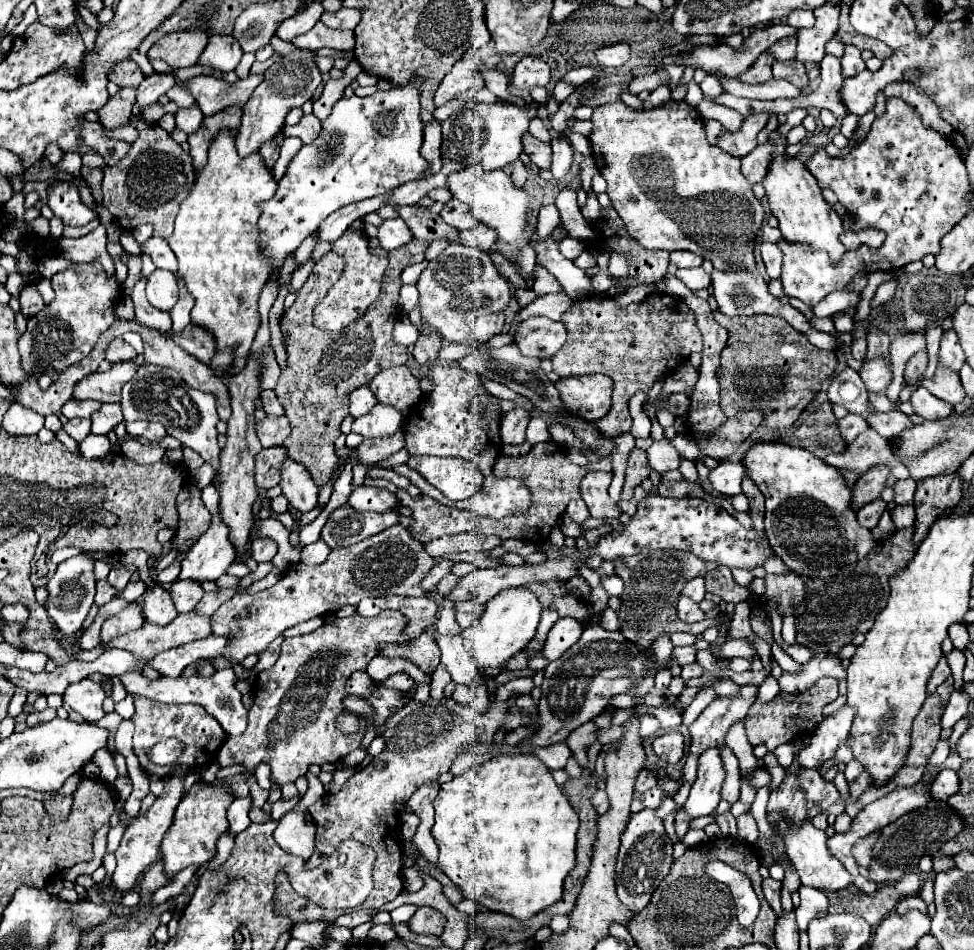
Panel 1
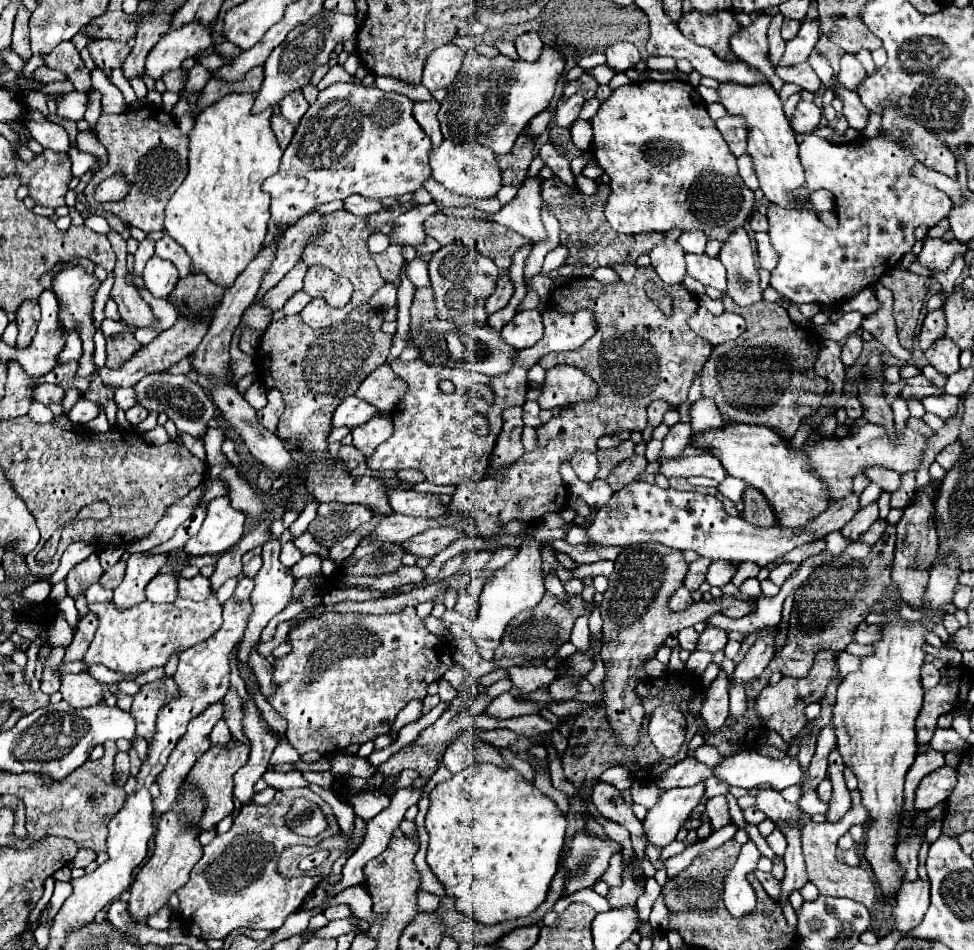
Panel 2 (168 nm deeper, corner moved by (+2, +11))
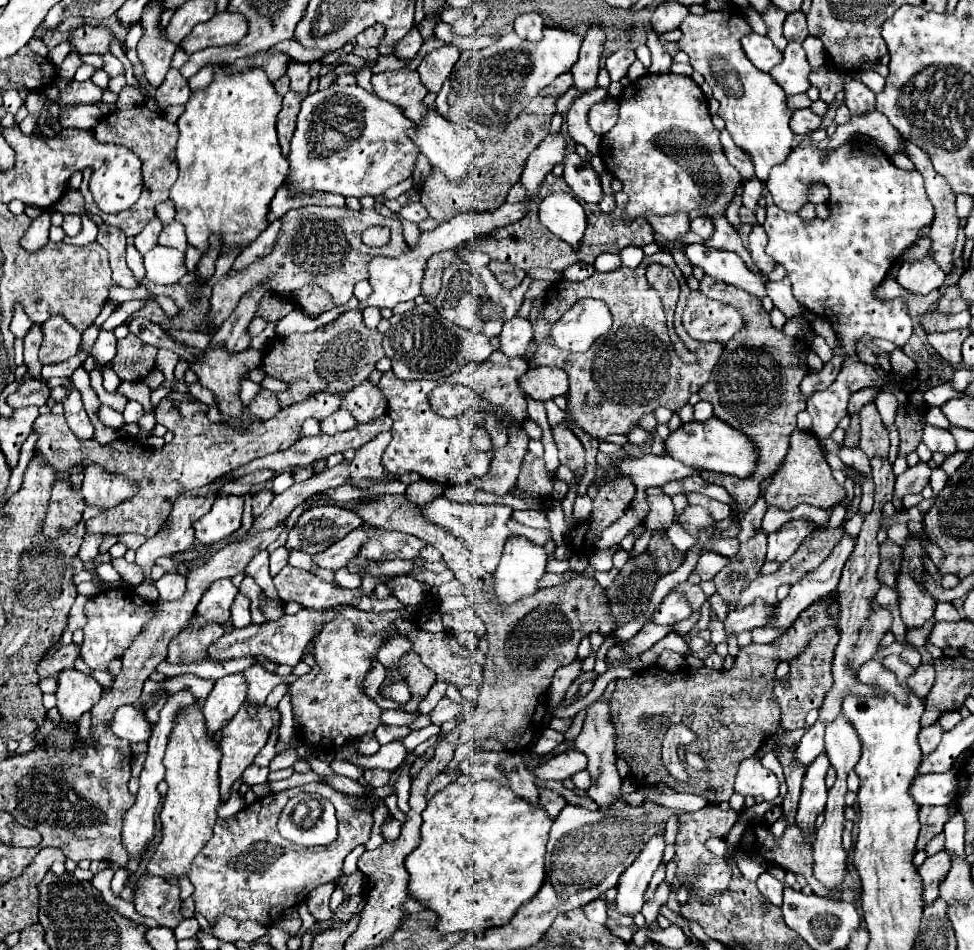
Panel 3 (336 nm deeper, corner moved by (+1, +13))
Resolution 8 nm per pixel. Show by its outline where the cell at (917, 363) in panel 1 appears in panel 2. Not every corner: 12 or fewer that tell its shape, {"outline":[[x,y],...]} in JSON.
{"outline":[[942,308],[926,314],[916,338],[920,350],[928,350],[944,336]]}

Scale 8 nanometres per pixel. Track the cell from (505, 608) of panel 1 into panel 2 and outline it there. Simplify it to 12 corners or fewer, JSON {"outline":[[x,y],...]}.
{"outline":[[538,540],[484,586],[466,626],[478,648],[496,650],[508,624],[542,600]]}

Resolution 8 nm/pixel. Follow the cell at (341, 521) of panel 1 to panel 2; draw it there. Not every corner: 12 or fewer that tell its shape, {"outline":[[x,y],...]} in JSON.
{"outline":[[364,504],[318,506],[308,530],[326,548],[372,518]]}

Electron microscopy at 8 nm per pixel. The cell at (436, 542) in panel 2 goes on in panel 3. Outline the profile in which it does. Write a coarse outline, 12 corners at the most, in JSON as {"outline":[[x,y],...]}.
{"outline":[[369,532],[359,556],[413,560],[423,540],[403,532]]}

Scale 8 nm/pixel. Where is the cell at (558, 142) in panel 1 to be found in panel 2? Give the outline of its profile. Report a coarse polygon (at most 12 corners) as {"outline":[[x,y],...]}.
{"outline":[[584,92],[558,102],[556,124],[568,130],[584,104]]}

